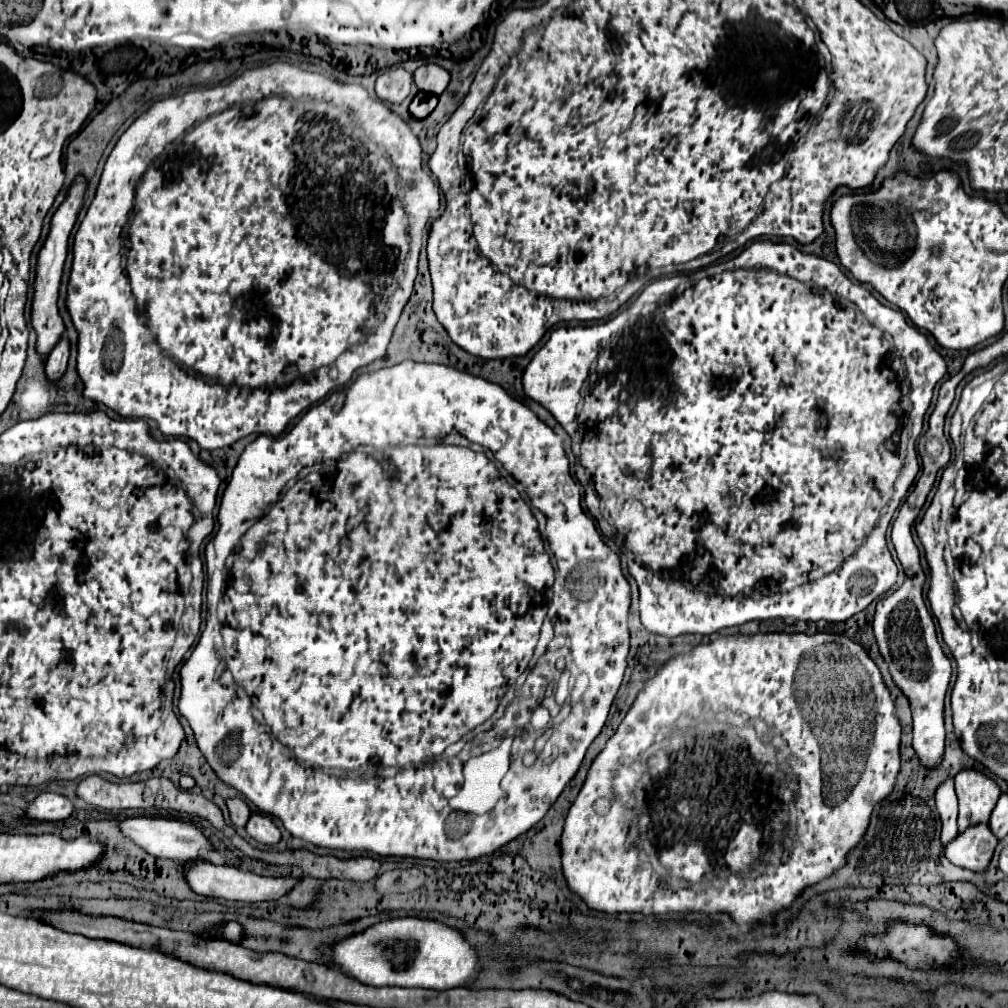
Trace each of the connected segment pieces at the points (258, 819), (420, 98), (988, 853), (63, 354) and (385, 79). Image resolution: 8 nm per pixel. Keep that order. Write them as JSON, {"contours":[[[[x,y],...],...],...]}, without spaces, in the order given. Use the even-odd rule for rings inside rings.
{"contours":[[[[252,814],[248,824],[246,824],[246,832],[248,836],[252,836],[256,842],[264,844],[264,846],[276,846],[280,842],[280,830],[278,826],[270,820],[270,816],[266,814]]],[[[418,92],[410,104],[410,114],[414,118],[426,118],[438,104],[438,96],[430,92]]],[[[978,824],[956,836],[956,840],[946,846],[944,854],[954,866],[970,870],[974,874],[984,874],[990,866],[996,844],[998,840],[990,828],[986,824]]],[[[64,336],[46,360],[46,378],[50,384],[56,384],[64,376],[68,354],[70,354],[70,344],[68,344],[68,338]]],[[[392,66],[378,76],[376,94],[384,102],[400,104],[410,94],[410,86],[412,86],[412,74],[406,72],[402,66]]]]}

